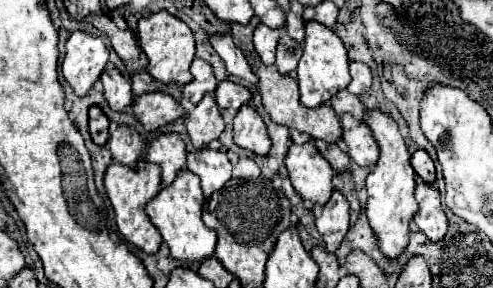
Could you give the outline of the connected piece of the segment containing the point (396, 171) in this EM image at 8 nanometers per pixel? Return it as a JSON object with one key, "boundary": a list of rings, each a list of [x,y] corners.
{"boundary":[[[366,110],[364,122],[372,130],[372,136],[380,146],[380,158],[366,178],[366,188],[368,188],[366,214],[372,230],[380,240],[382,254],[388,258],[396,258],[408,244],[408,232],[410,232],[408,224],[418,210],[418,204],[414,200],[416,172],[410,166],[410,154],[406,150],[404,138],[400,136],[398,124],[394,122],[392,116],[386,116],[386,112],[380,110]]]}

